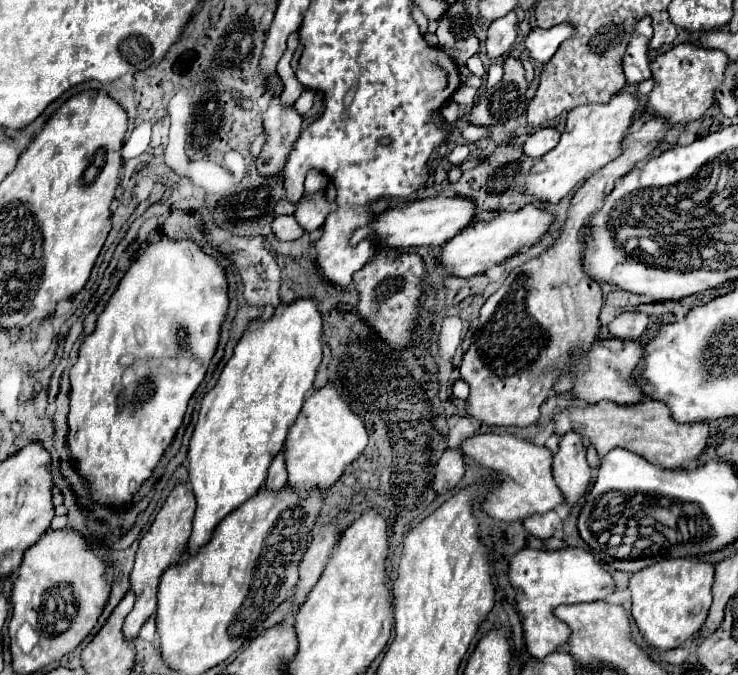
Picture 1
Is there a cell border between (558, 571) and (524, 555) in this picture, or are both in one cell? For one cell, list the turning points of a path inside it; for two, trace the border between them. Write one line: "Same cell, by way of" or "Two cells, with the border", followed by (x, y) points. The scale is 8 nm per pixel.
Same cell, by way of (539, 563)

